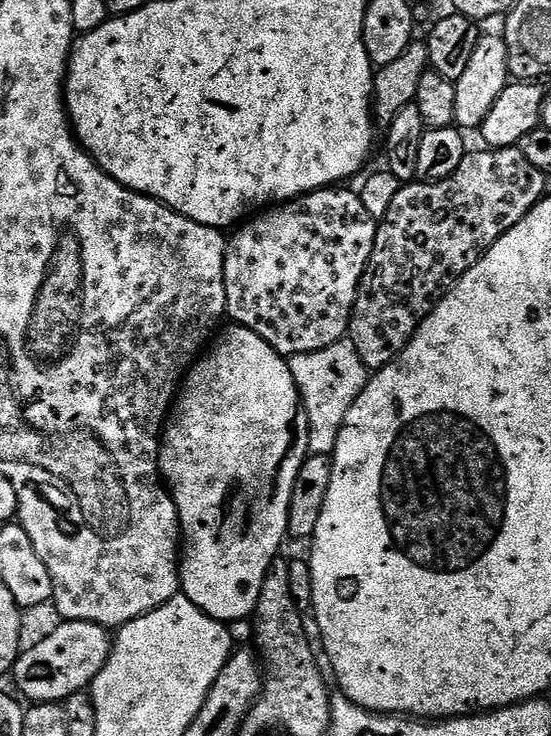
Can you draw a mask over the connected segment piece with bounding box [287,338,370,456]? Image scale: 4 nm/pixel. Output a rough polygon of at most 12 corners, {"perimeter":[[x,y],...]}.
{"perimeter":[[350,339],[287,357],[308,450],[331,456],[370,370]]}

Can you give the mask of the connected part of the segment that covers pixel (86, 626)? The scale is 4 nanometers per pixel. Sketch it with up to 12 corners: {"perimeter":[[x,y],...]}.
{"perimeter":[[64,620],[21,651],[15,691],[68,700],[106,666],[109,629]]}

